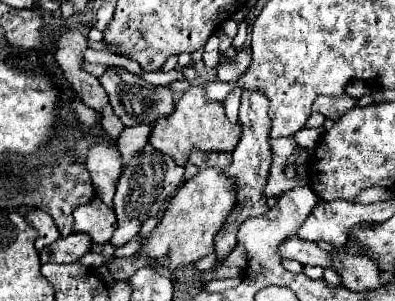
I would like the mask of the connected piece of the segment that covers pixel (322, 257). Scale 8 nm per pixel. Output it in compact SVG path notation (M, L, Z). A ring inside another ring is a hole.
M291 238L291 240L285 240L279 248L281 256L283 258L289 258L289 260L297 260L301 262L303 266L311 264L311 266L323 266L323 268L331 268L331 258L329 258L329 252L321 250L315 242L309 242L309 240L301 240L301 238Z

